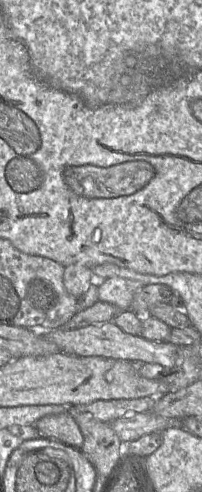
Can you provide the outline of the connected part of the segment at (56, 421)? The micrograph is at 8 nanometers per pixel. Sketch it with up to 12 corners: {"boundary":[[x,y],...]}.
{"boundary":[[68,412],[34,424],[40,437],[83,450],[84,437]]}

